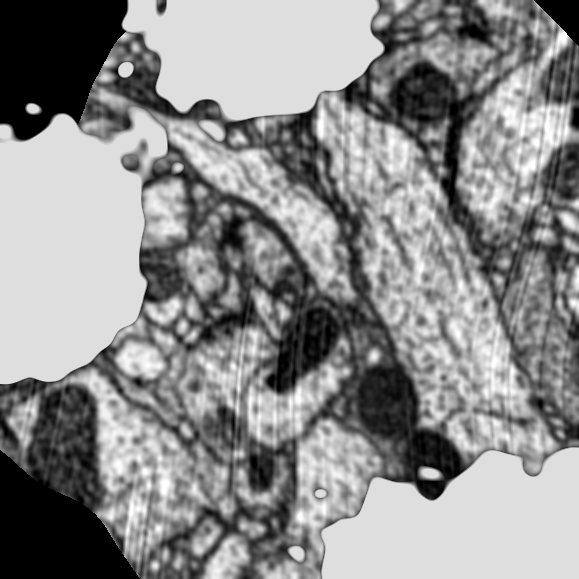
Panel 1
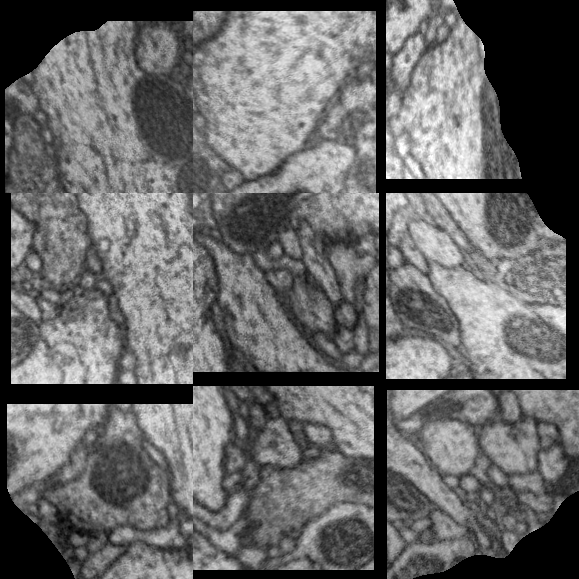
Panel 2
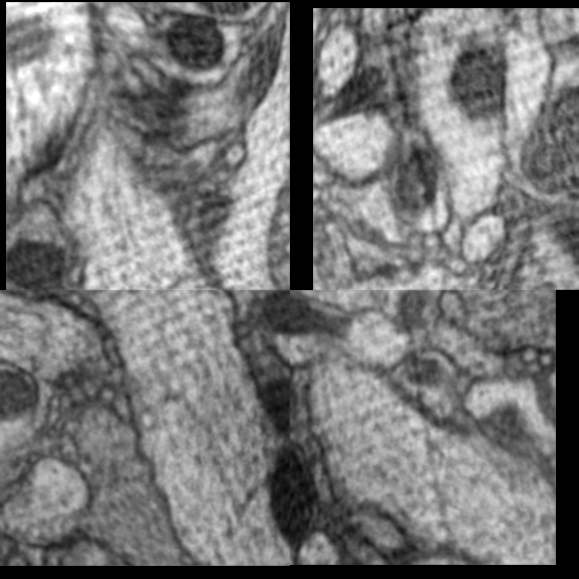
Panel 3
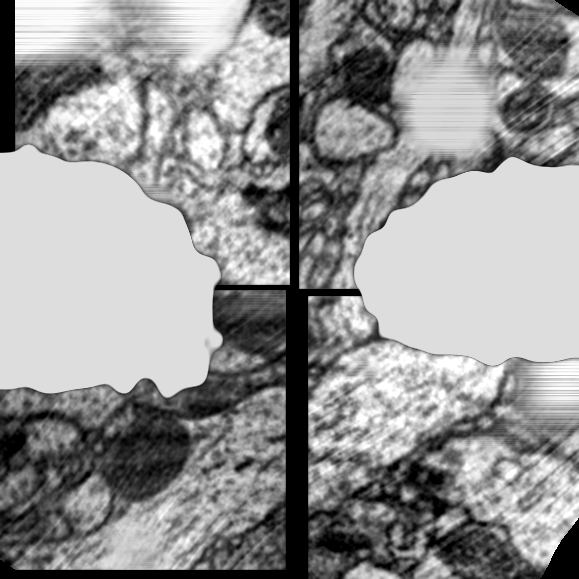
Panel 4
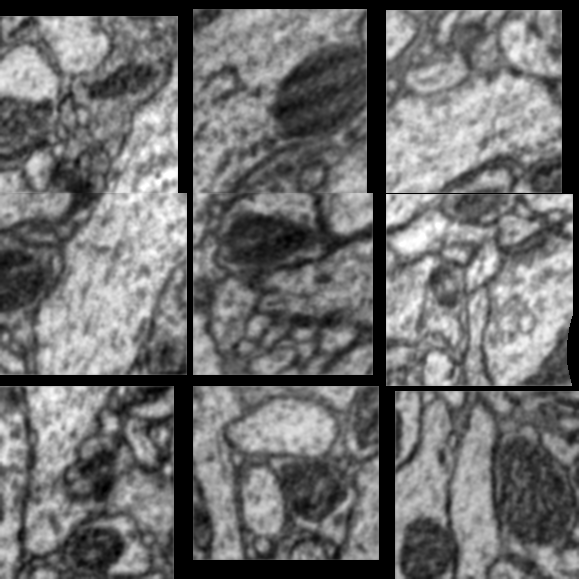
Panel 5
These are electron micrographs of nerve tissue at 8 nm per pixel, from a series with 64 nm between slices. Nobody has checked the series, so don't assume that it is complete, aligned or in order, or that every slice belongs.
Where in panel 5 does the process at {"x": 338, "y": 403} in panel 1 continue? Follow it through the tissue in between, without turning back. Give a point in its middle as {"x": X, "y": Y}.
{"x": 313, "y": 177}

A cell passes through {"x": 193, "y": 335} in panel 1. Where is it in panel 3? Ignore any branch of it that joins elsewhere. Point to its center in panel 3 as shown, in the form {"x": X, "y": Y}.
{"x": 416, "y": 256}

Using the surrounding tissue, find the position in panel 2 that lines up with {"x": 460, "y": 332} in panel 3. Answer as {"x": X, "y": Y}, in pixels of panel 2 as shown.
{"x": 402, "y": 105}

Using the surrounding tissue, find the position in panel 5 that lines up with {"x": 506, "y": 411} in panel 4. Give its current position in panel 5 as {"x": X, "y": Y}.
{"x": 50, "y": 252}

